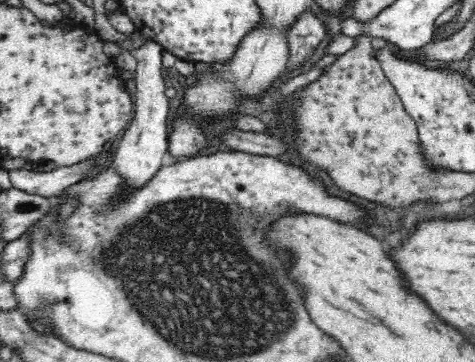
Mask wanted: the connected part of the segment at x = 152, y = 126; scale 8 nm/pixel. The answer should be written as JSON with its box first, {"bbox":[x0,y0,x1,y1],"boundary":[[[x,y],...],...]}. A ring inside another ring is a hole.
{"bbox":[112,39,169,188],"boundary":[[[147,39],[144,44],[127,50],[133,53],[137,60],[136,86],[134,99],[134,116],[121,138],[115,152],[112,167],[124,178],[126,188],[143,186],[147,180],[155,176],[167,161],[167,147],[169,137],[169,98],[165,95],[167,81],[163,79],[162,52],[165,49],[153,39]]]}

